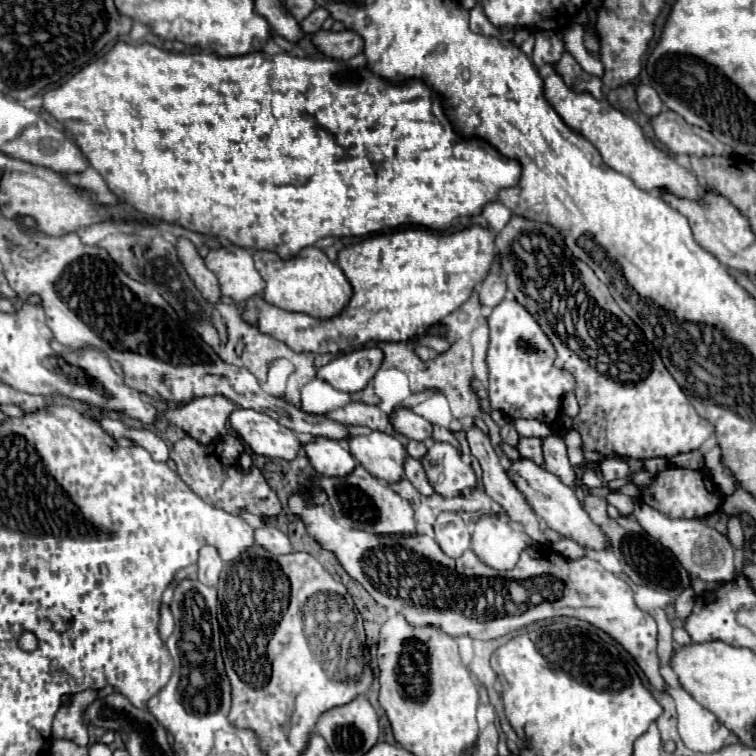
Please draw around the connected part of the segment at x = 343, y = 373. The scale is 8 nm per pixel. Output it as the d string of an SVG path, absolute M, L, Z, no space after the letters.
M378 347L344 353L318 369L318 377L344 393L362 391L380 369L384 353Z

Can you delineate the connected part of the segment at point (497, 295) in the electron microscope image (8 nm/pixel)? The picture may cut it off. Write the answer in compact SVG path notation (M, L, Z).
M488 275L478 291L480 305L496 307L506 297L506 281L502 275Z

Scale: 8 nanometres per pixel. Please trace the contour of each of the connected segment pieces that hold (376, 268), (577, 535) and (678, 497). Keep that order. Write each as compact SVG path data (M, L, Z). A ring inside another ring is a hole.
M478 225L452 235L438 235L426 229L404 229L368 237L338 253L336 263L352 285L352 299L342 313L332 319L316 319L306 313L278 309L266 303L260 295L252 295L252 299L248 299L242 307L242 319L256 325L262 333L286 343L296 353L340 353L356 349L368 341L408 341L444 319L448 313L456 311L470 297L476 283L486 277L494 255L494 231Z
M510 459L510 467L506 469L508 477L514 481L514 485L518 487L518 491L526 497L528 505L536 511L536 515L540 519L544 519L544 523L560 533L562 537L574 539L576 543L584 545L584 547L592 547L592 549L606 549L610 543L604 537L604 533L600 531L598 525L592 523L592 519L588 517L588 513L582 509L574 489L570 489L568 485L564 485L560 479L556 479L556 475L552 475L550 471L546 471L542 465L532 463L530 459Z
M672 467L654 477L654 483L642 491L640 501L648 503L650 507L658 509L660 513L674 517L674 519L700 519L706 517L714 511L720 509L722 497L710 483L710 477L704 471L694 471L694 469L682 469L682 467Z

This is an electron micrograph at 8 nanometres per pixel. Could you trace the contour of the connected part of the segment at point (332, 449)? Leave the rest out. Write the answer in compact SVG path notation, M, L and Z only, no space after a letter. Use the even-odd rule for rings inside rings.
M316 439L310 443L304 443L304 453L312 467L328 477L344 477L348 475L354 467L356 461L346 449L344 443L336 439Z

